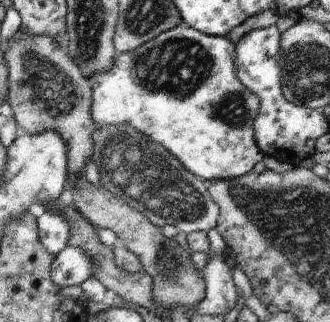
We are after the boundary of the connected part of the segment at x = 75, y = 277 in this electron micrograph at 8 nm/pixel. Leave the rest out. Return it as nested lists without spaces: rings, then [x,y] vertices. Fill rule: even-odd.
[[[65,246],[56,253],[49,267],[50,278],[58,288],[79,285],[91,276],[90,257],[73,246]]]

